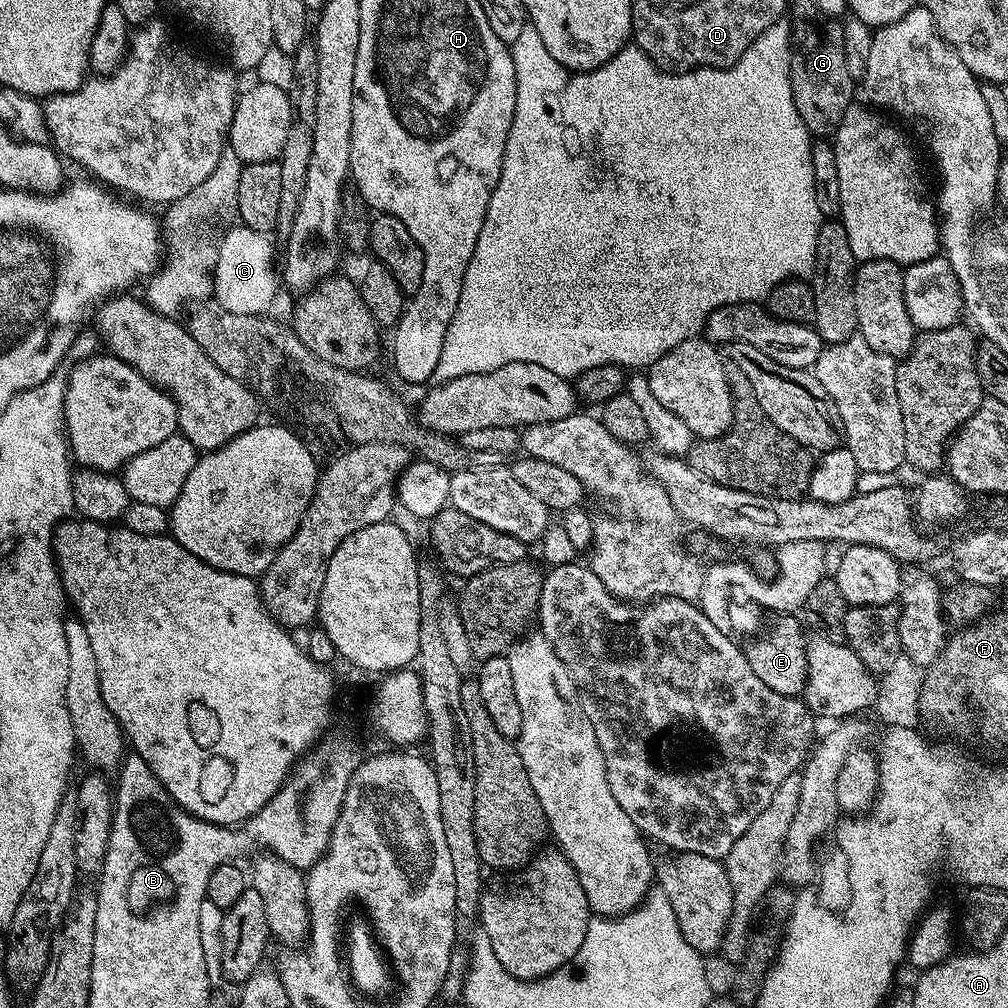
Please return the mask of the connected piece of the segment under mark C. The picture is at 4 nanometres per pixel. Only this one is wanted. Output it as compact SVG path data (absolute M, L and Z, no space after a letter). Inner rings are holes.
M234 224L217 243L213 297L217 302L236 315L265 315L274 302L280 287L278 272L272 269L274 248L267 233L250 230Z

